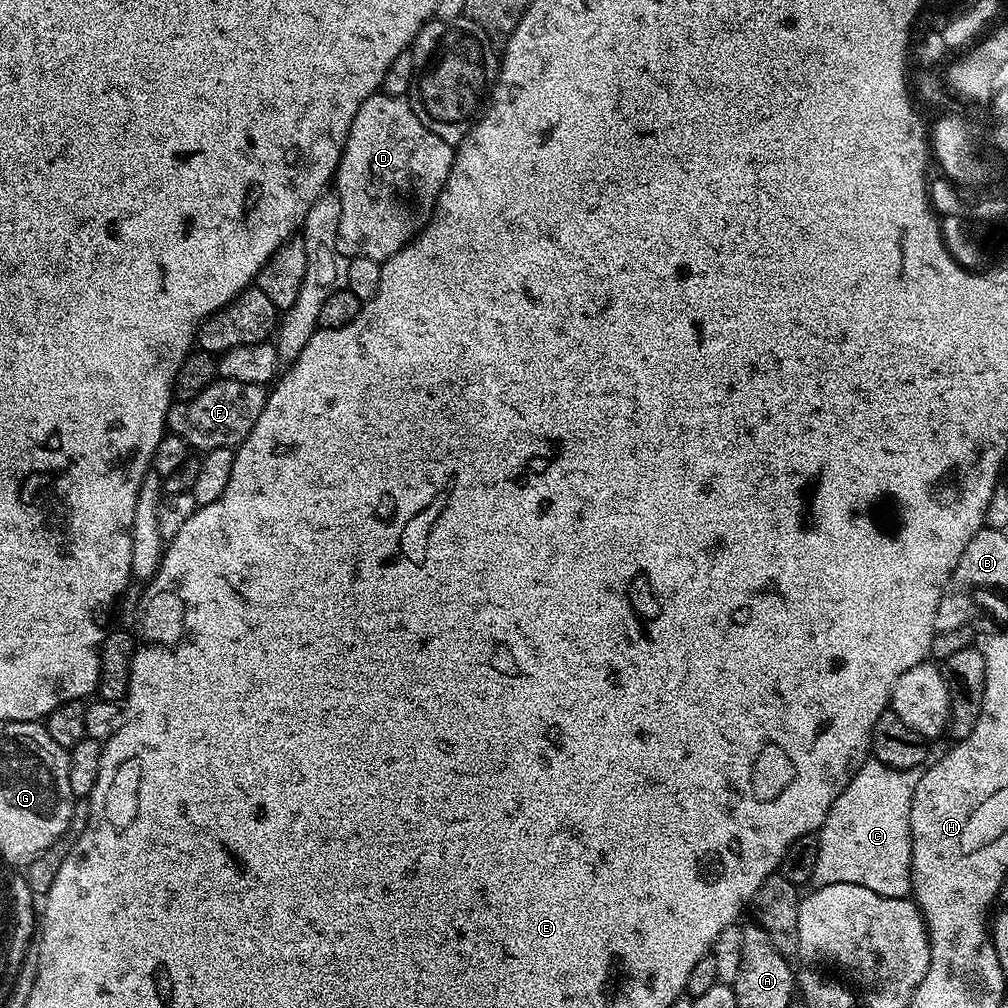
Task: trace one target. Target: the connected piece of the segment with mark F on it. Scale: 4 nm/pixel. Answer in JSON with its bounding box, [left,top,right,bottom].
[167,378,266,452]

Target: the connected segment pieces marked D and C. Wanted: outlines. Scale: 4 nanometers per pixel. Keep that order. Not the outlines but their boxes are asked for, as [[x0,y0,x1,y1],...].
[[334,94,453,262],[812,758,920,899]]

